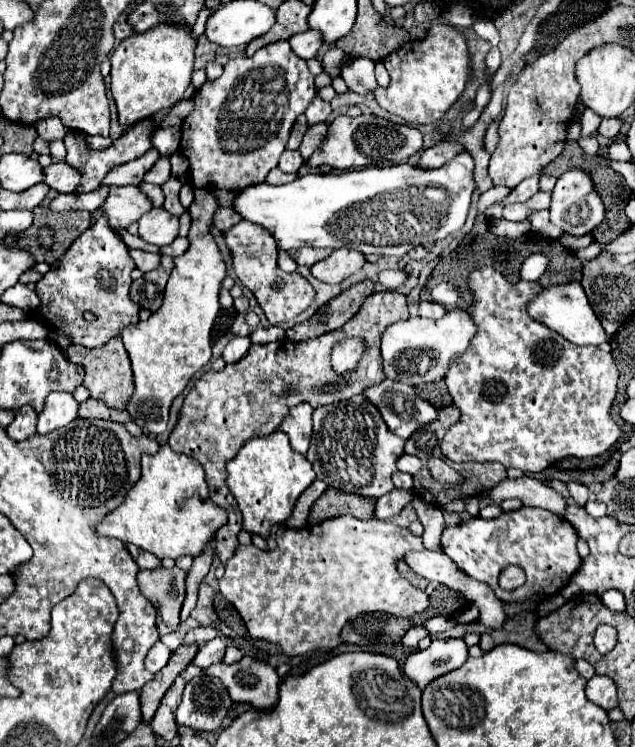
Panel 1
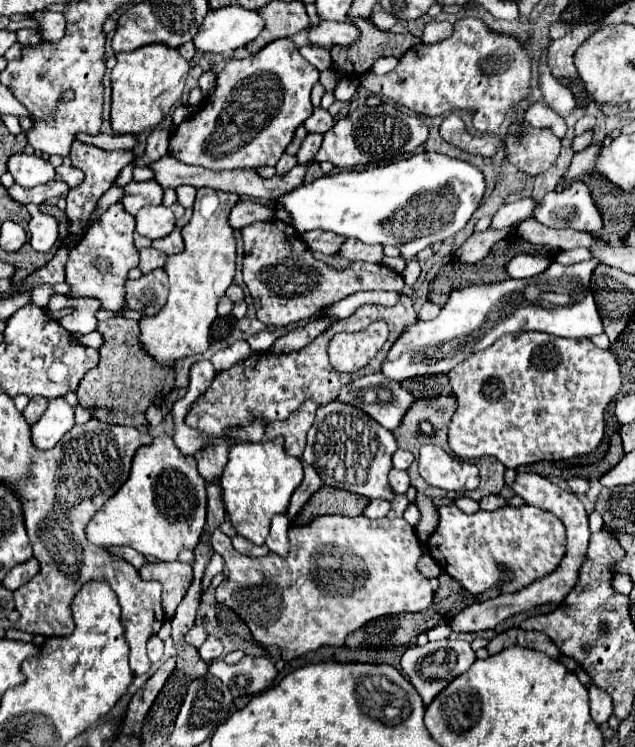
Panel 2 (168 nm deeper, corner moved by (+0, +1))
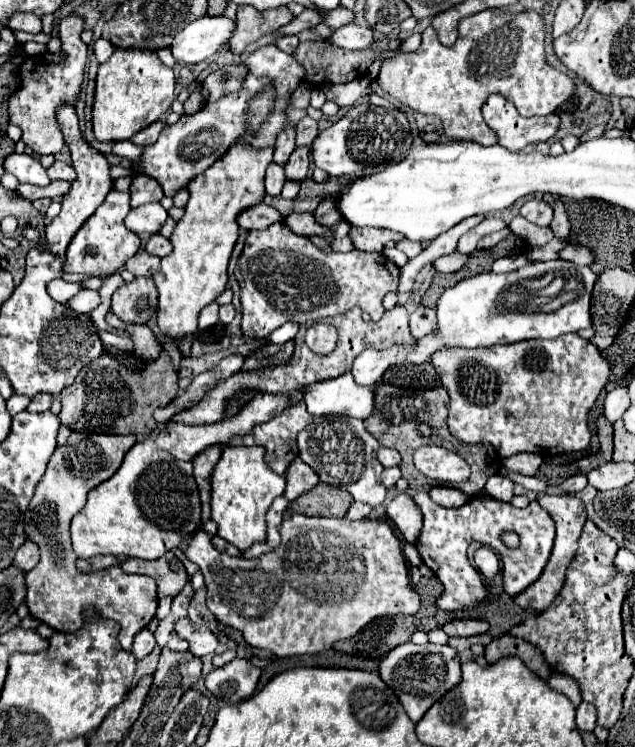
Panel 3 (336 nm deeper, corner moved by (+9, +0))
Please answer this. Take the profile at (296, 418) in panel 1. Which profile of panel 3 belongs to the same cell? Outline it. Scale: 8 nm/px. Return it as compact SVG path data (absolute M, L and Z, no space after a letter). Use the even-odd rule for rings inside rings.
M303 403L291 405L267 423L255 425L247 435L233 437L227 445L261 445L265 447L265 463L279 475L285 475L289 463L297 457L297 433L313 421Z

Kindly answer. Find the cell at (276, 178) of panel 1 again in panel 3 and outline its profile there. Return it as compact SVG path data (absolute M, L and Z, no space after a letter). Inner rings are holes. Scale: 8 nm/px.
M265 85L265 89L261 93L257 93L255 97L251 97L247 101L249 111L247 111L247 129L245 135L235 141L233 147L229 147L229 151L225 153L225 157L221 157L221 161L215 161L215 165L211 165L205 173L201 173L199 177L195 177L193 181L189 181L187 189L191 193L189 203L185 207L185 215L181 217L181 221L175 225L173 235L171 235L171 245L173 251L171 255L161 259L161 269L153 275L153 281L157 285L159 291L159 313L157 313L157 325L161 329L163 335L179 339L187 333L197 333L197 317L199 311L213 303L227 285L227 263L231 257L231 251L235 247L235 241L239 237L239 225L237 225L237 215L253 205L263 203L265 199L265 169L267 165L273 161L273 145L267 149L255 149L253 145L253 137L257 135L257 131L261 129L261 125L267 121L269 113L273 113L275 109L275 87L273 85Z

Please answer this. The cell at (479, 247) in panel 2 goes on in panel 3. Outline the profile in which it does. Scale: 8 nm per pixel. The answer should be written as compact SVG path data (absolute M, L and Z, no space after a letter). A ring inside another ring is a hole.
M453 251L453 253L449 253L449 255L439 257L439 259L433 263L433 269L439 271L439 273L455 273L455 271L459 271L459 269L467 263L467 259L469 259L469 255L463 255L463 253Z

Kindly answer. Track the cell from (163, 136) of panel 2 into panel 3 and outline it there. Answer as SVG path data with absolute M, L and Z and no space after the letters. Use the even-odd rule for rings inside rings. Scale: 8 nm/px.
M157 121L157 123L153 123L153 125L149 125L149 127L141 129L141 133L135 133L135 135L131 137L131 141L133 141L135 145L139 145L139 147L151 145L151 143L155 143L155 141L157 141L159 133L161 133L165 127L167 127L167 123L165 123L165 121Z

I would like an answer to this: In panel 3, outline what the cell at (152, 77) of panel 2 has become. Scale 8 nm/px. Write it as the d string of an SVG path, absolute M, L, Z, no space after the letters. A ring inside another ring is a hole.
M115 49L107 63L99 65L95 101L93 101L93 133L101 143L117 143L131 139L137 131L161 119L175 101L173 69L161 63L157 51L149 49Z

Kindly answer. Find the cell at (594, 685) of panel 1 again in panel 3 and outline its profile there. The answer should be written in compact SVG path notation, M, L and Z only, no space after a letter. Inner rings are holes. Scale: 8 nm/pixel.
M581 703L577 707L577 729L579 731L593 731L595 729L595 707L591 703Z

